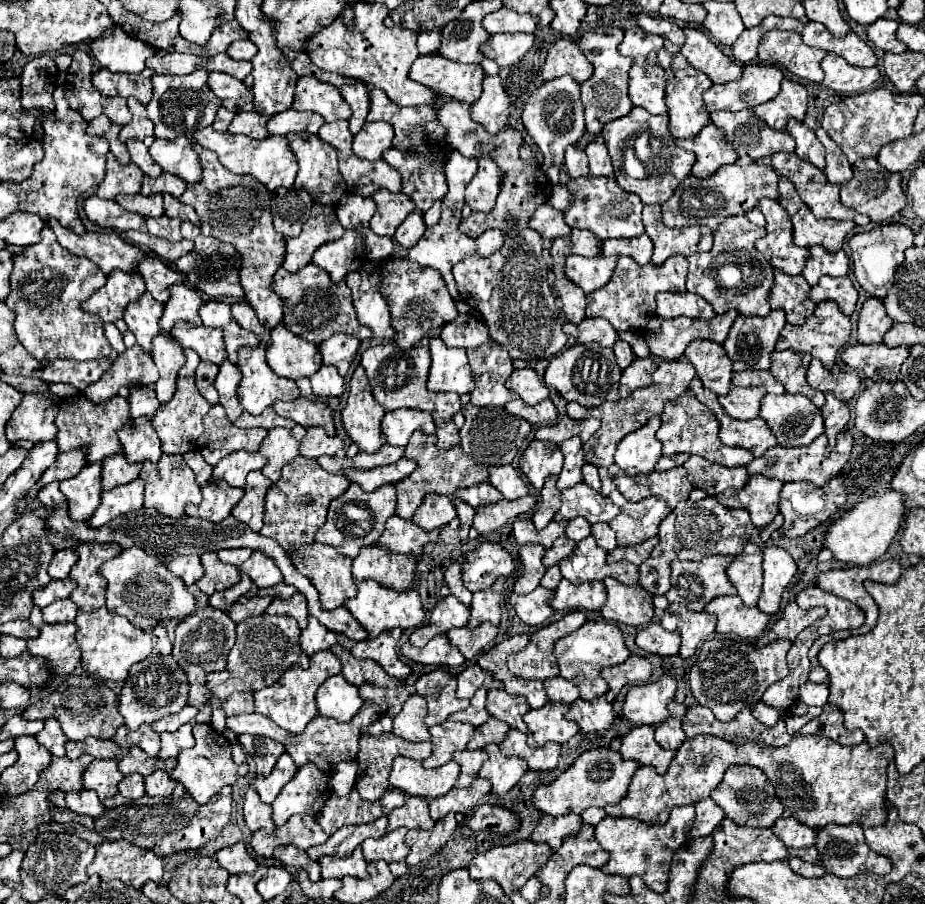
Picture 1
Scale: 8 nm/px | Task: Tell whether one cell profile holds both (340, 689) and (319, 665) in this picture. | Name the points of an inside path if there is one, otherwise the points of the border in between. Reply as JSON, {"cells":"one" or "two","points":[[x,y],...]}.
{"cells":"two","points":[[319,715],[319,710],[315,701],[316,692],[318,691],[318,688],[328,678],[330,678],[330,676],[334,676],[334,674],[341,673]]}

